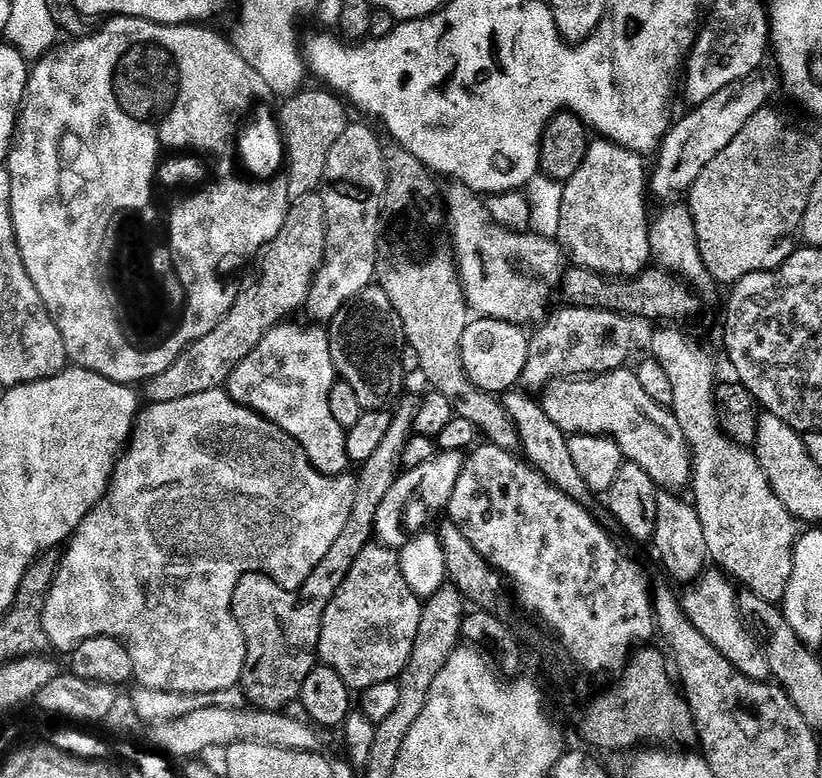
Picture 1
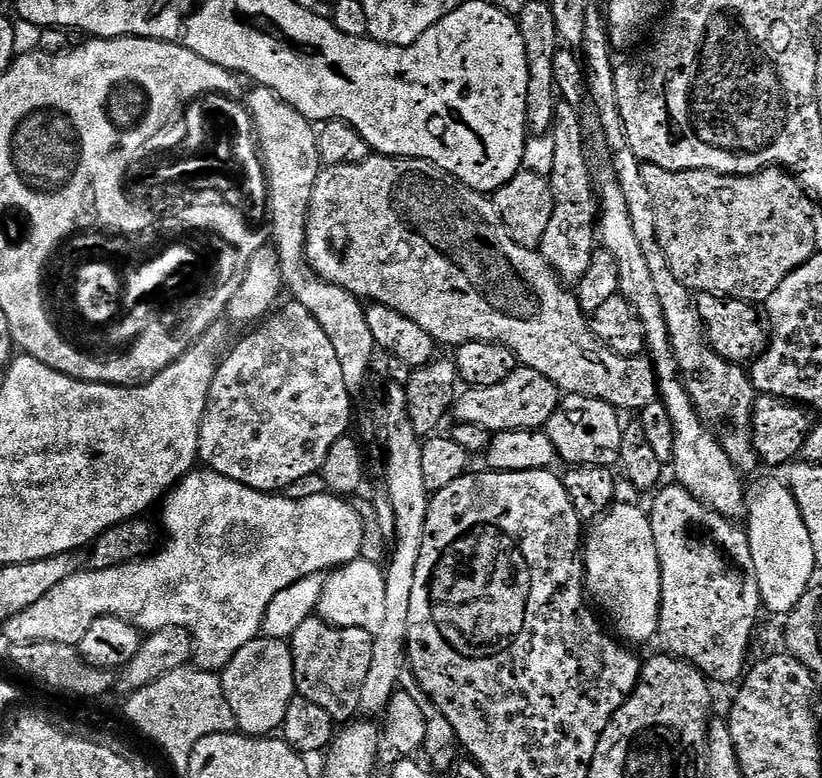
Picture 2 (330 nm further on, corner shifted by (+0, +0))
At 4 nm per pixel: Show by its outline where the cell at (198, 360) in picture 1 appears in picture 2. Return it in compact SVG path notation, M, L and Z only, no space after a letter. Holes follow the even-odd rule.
M370 154L357 164L339 164L333 168L321 167L318 178L314 182L314 190L310 194L304 254L307 263L311 264L313 270L323 280L338 284L355 296L361 298L369 296L369 301L396 308L402 315L413 319L414 322L422 326L422 329L432 335L437 345L452 344L451 346L459 346L469 344L472 340L486 340L504 344L516 353L516 359L523 367L538 370L543 376L548 376L557 381L565 393L599 396L608 404L613 404L617 410L625 410L624 408L641 410L648 403L657 399L658 377L655 363L647 355L644 355L645 357L623 356L620 350L597 338L592 332L589 317L580 308L577 293L571 287L566 286L565 281L557 276L555 269L548 263L548 259L542 251L521 242L512 235L498 214L495 199L491 195L466 186L454 174L442 170L437 164L431 164L429 160L411 160L405 156Z

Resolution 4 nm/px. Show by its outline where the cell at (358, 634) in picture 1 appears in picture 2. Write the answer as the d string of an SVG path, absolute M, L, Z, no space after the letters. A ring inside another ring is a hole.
M316 614L306 618L290 639L297 693L312 702L318 702L318 706L322 706L322 710L326 710L334 722L351 721L360 712L359 695L362 694L374 653L372 641L373 633L367 628L340 628Z

